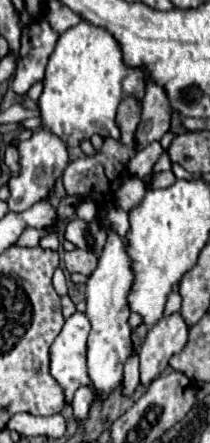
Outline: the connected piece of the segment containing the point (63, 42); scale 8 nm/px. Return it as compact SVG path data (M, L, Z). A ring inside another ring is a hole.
M84 20L74 28L60 34L54 52L48 58L46 74L44 74L44 90L38 98L42 128L60 136L60 140L72 148L82 140L90 140L94 134L118 138L120 130L114 124L116 108L126 96L134 96L142 100L146 80L140 68L128 68L122 62L122 52L118 42L104 30ZM90 124L94 128L90 128Z

